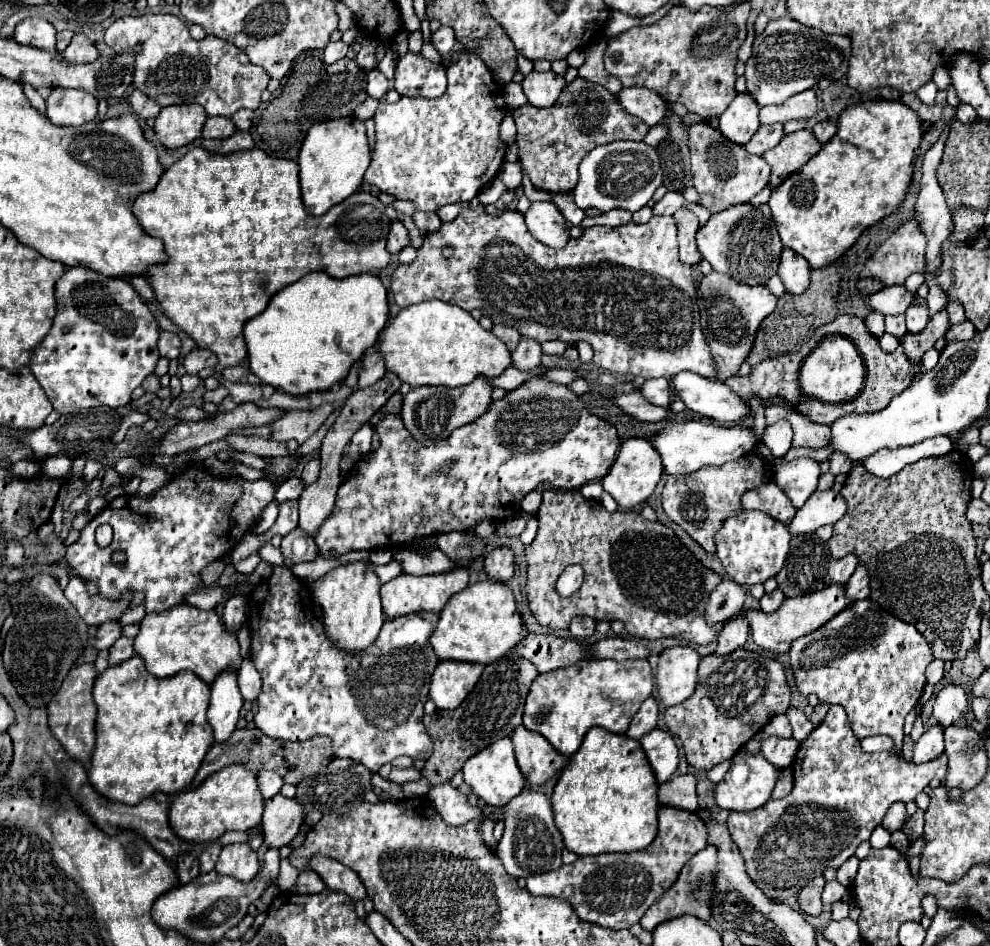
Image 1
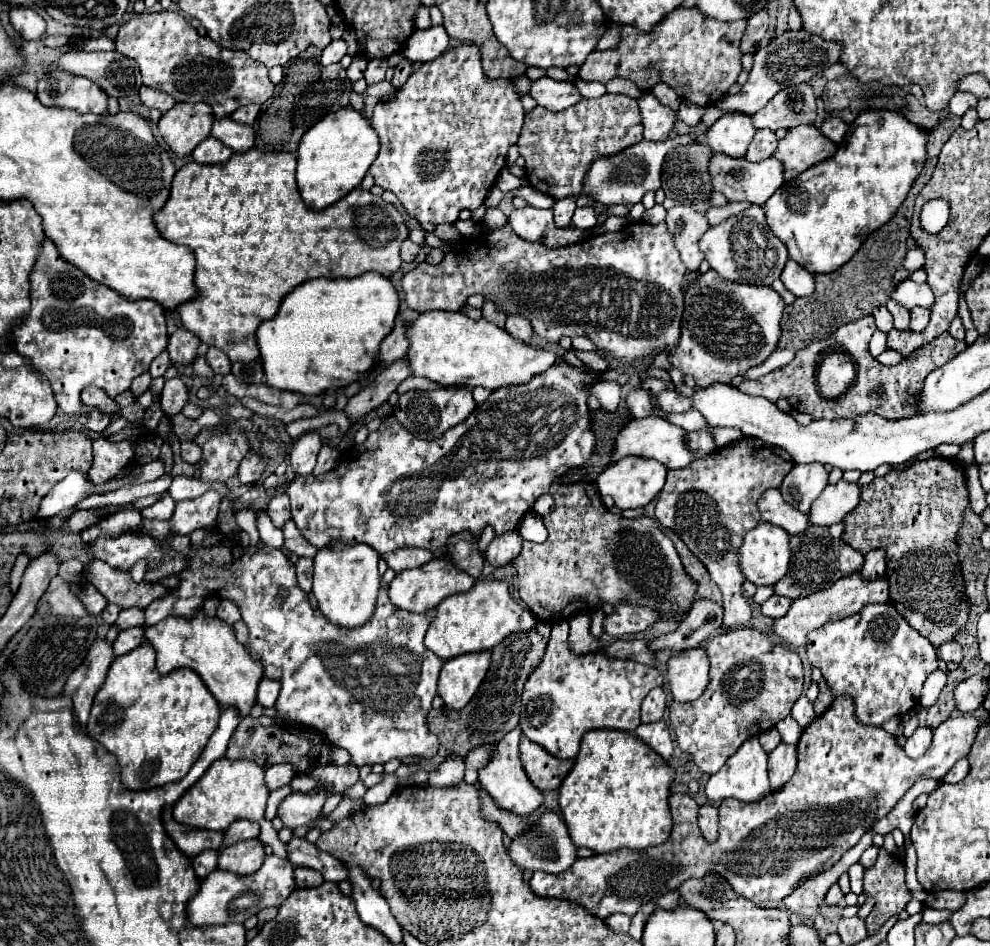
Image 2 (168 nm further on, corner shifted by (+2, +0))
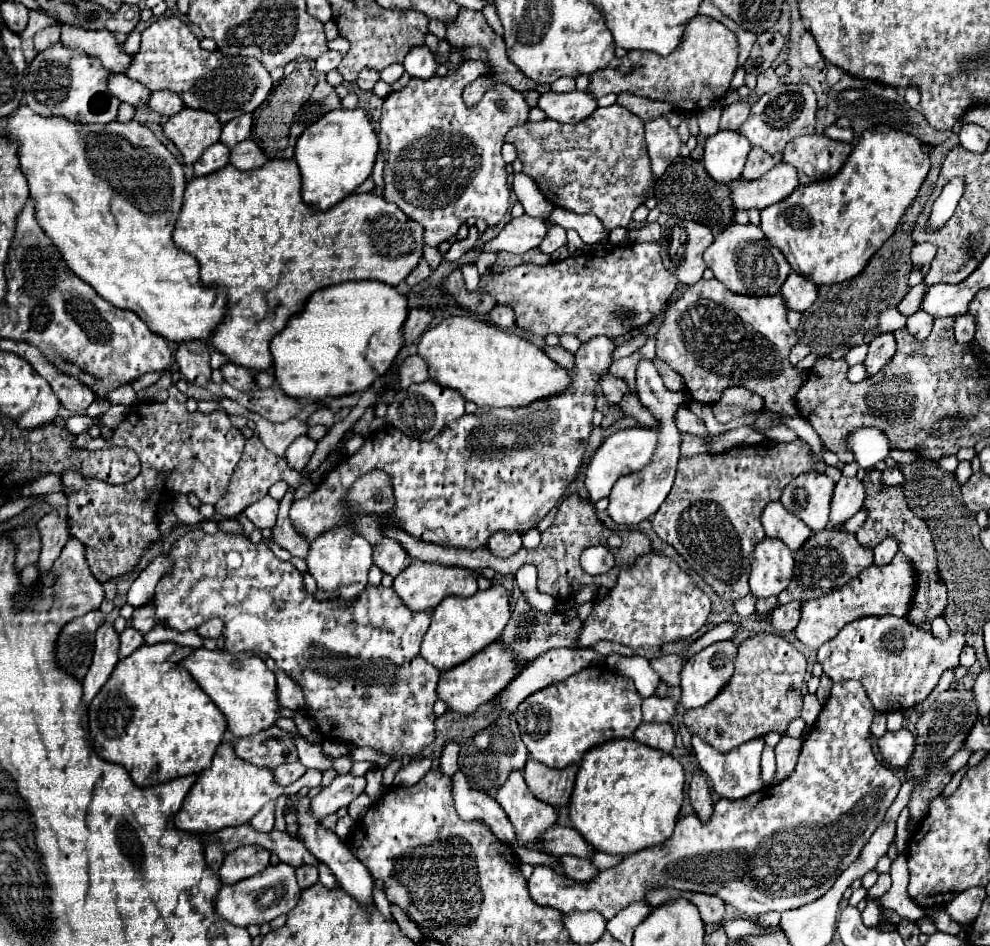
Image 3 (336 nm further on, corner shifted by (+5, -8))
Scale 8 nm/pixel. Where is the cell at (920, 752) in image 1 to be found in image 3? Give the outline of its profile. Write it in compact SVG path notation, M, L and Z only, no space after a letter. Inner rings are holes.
M903 727L897 733L885 733L877 745L889 765L905 767L907 761L911 761L911 753L915 749L915 735Z

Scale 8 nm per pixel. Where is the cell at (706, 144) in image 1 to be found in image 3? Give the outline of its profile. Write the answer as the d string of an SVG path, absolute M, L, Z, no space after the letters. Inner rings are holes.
M779 163L755 181L731 181L729 189L735 209L765 209L791 195L797 185L797 171L787 163Z

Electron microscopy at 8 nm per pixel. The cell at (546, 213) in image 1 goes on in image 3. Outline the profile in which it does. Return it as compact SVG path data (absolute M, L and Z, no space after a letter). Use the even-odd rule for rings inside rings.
M521 215L511 219L495 239L485 243L484 252L509 251L509 253L525 253L537 247L547 233L547 223L539 217Z

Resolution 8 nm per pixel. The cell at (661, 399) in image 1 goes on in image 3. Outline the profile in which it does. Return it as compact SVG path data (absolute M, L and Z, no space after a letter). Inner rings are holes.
M683 403L683 405L677 407L675 421L677 421L677 429L679 429L679 431L693 433L693 435L697 435L697 437L705 437L705 435L707 435L707 429L705 429L703 421L693 415L693 411L689 409L687 403Z

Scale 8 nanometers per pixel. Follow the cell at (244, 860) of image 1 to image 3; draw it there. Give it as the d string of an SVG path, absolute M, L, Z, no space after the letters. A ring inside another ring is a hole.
M239 847L225 855L223 865L219 869L219 877L223 883L237 883L251 875L261 873L271 861L271 853L259 847Z

